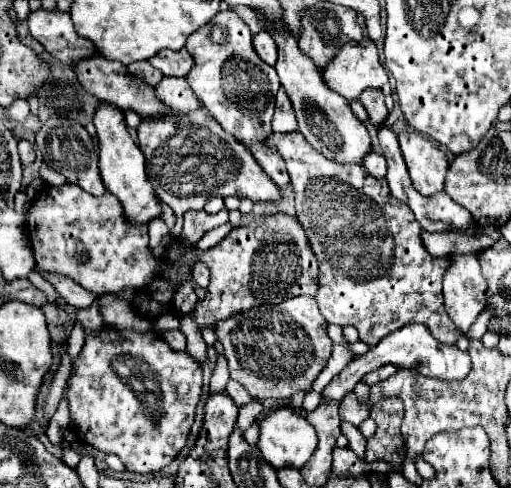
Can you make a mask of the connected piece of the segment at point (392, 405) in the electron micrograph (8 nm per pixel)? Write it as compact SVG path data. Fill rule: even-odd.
M397 398L381 400L373 404L369 410L371 418L377 424L377 432L367 440L365 462L383 460L401 470L405 462L403 438L399 432L399 426L403 422L403 402Z

